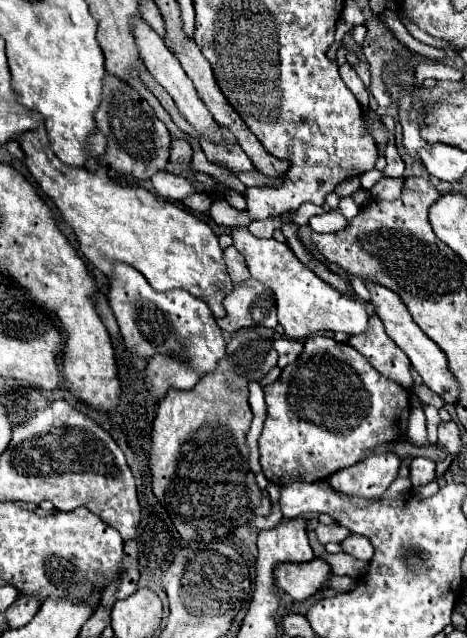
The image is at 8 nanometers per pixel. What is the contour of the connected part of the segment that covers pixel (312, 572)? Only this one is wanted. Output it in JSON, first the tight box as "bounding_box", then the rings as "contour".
{"bounding_box":[274,558,332,600],"contour":[[[314,558],[302,564],[284,562],[274,570],[274,584],[294,600],[306,600],[324,584],[330,574],[332,570],[322,558]]]}

